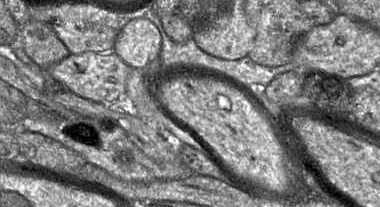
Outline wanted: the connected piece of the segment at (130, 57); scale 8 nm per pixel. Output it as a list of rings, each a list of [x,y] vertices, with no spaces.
[[[137,18],[122,22],[114,52],[132,69],[145,70],[159,58],[162,37],[150,20]]]

